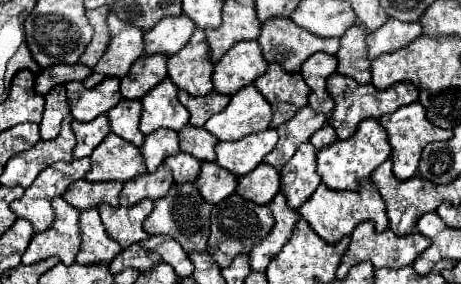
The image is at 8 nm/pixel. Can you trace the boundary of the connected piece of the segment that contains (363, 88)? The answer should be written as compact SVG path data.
M332 74L328 78L328 92L332 94L332 98L336 102L334 112L328 118L328 124L336 130L340 140L350 138L356 132L356 128L362 120L380 118L384 114L390 114L390 112L398 110L400 106L406 106L406 104L412 104L412 102L418 100L418 88L410 82L398 82L390 88L386 88L386 90L378 90L372 84L358 84L354 78L342 76L342 74Z

